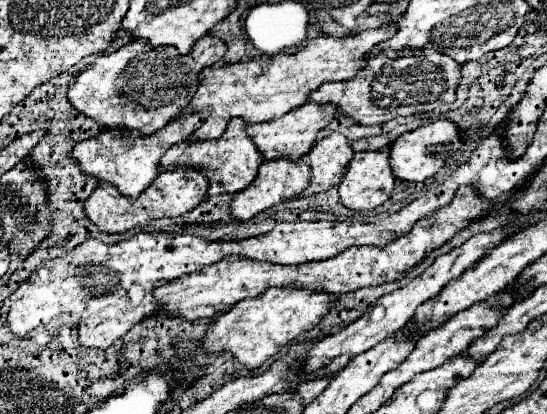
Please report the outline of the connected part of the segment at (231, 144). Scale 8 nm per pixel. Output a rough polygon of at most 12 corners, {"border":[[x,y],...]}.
{"border":[[232,118],[218,140],[178,142],[162,170],[208,176],[206,198],[246,188],[264,162]]}

